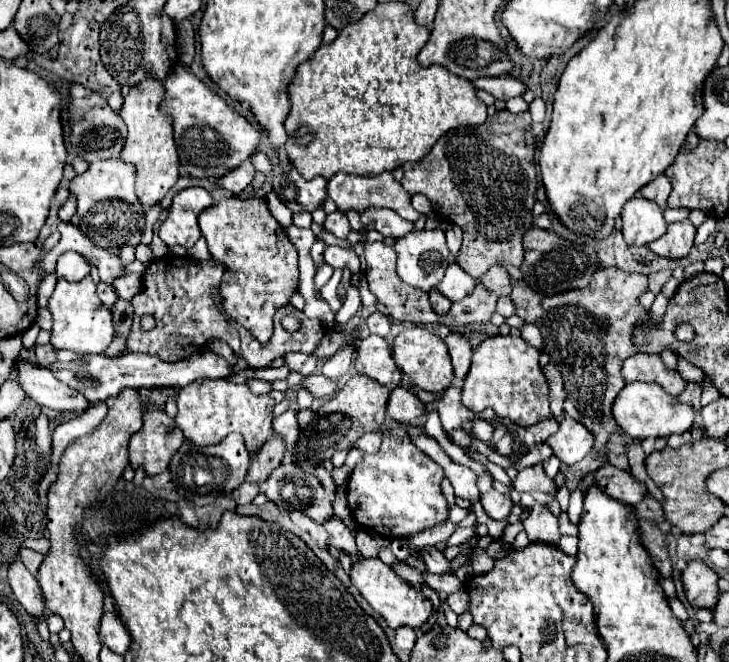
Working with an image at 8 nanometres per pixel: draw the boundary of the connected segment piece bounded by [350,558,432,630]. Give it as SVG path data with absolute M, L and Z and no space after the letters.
M368 558L352 564L350 570L350 580L356 586L356 590L366 598L366 602L386 620L388 628L396 630L400 626L422 626L430 612L432 612L432 602L422 596L420 590L412 588L406 580L396 576L388 564L384 564L380 558Z

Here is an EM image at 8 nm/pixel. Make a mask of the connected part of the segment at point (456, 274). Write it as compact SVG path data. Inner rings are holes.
M450 264L436 290L442 292L448 300L458 302L464 296L468 296L474 290L474 286L476 286L476 280L468 272L464 272L458 264Z

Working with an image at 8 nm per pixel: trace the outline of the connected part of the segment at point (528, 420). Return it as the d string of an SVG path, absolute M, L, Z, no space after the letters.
M512 330L508 336L498 334L486 338L474 348L472 366L462 384L462 404L472 412L492 408L500 418L510 418L522 428L550 418L548 382L542 374L542 368L538 366L538 358L540 350L526 344L518 330Z

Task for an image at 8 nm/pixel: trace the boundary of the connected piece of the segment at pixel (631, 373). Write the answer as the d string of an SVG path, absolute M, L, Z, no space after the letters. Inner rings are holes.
M638 352L634 356L628 356L622 364L622 376L626 382L656 382L672 396L682 394L686 388L682 376L674 370L668 370L662 358L656 354Z

